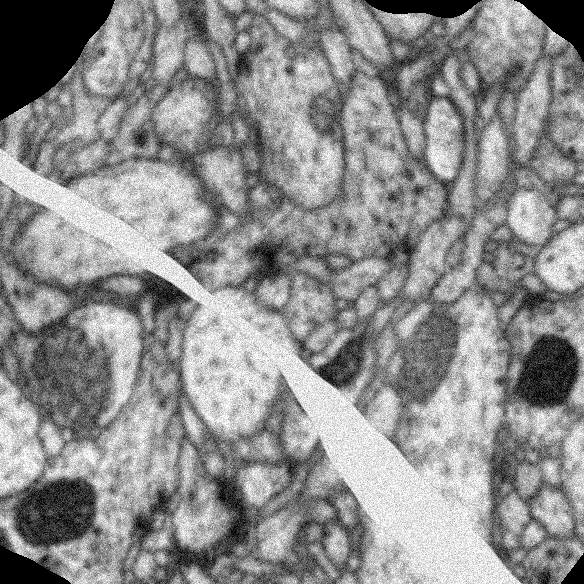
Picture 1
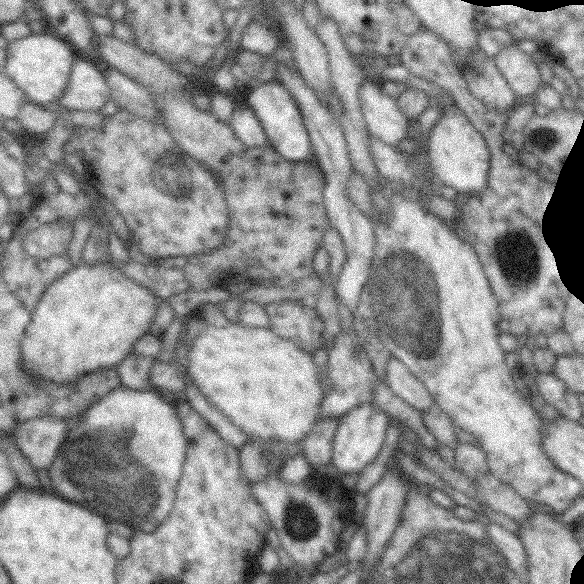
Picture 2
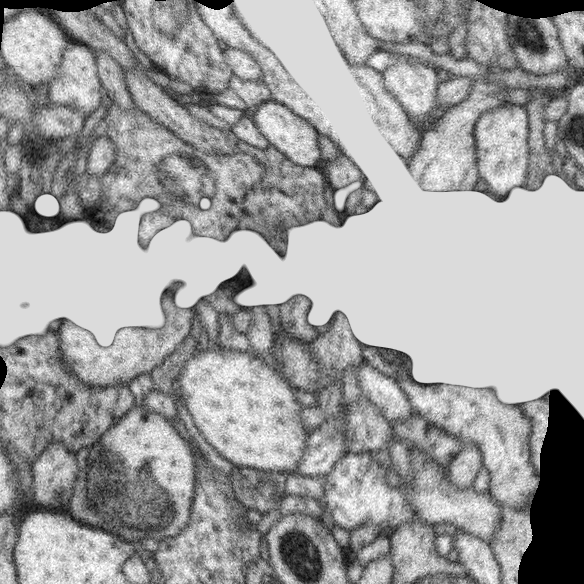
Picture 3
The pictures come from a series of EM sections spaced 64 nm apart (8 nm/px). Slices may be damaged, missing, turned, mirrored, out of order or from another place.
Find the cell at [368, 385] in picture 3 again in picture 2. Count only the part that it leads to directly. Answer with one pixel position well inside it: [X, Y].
[399, 379]

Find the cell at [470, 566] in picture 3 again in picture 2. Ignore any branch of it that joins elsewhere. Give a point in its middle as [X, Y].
[512, 545]

